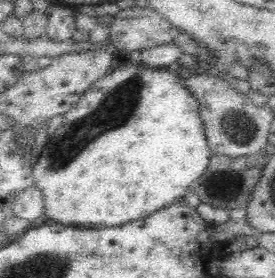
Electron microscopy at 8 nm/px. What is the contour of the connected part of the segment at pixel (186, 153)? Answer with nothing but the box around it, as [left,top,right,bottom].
[32,57,212,228]

